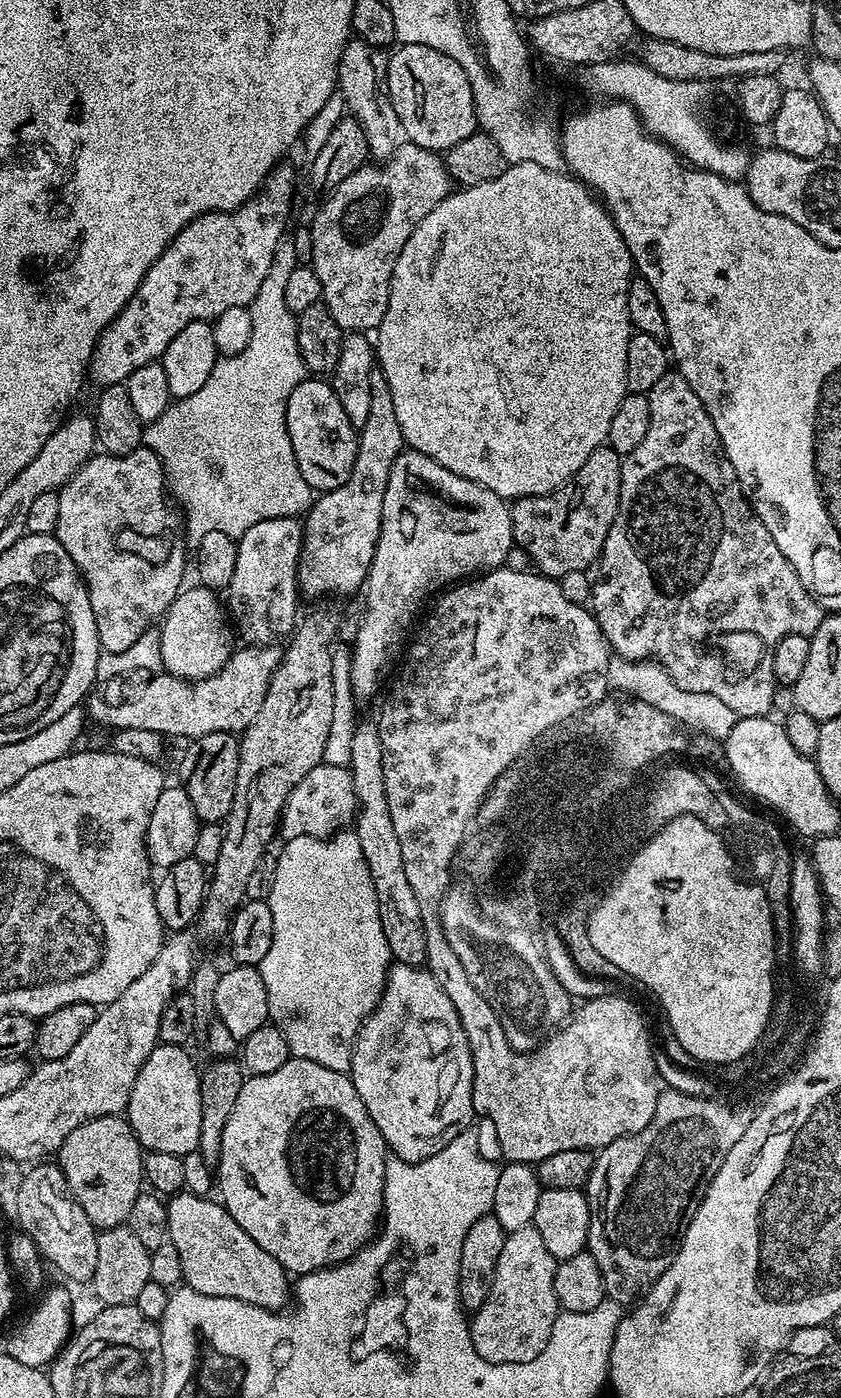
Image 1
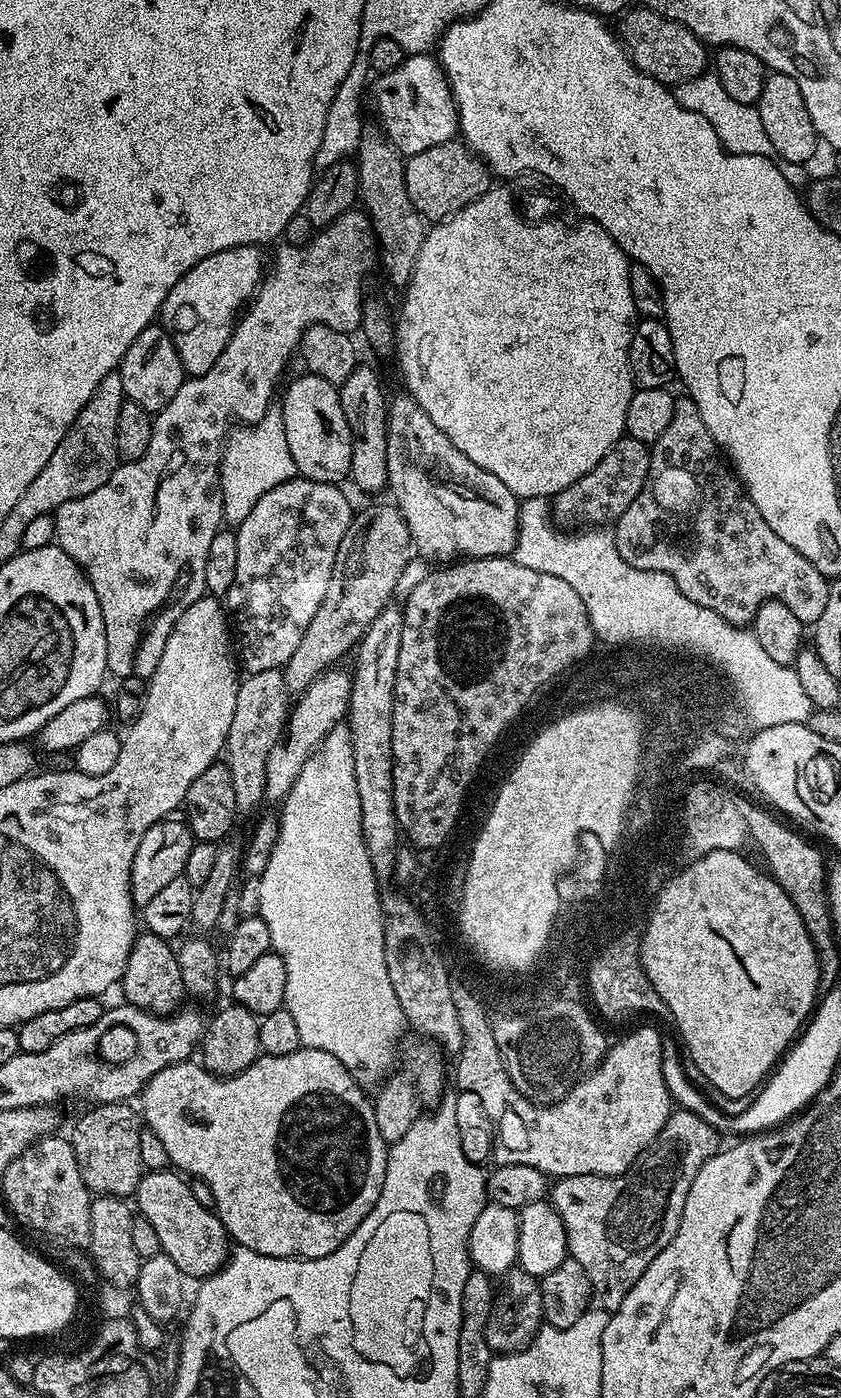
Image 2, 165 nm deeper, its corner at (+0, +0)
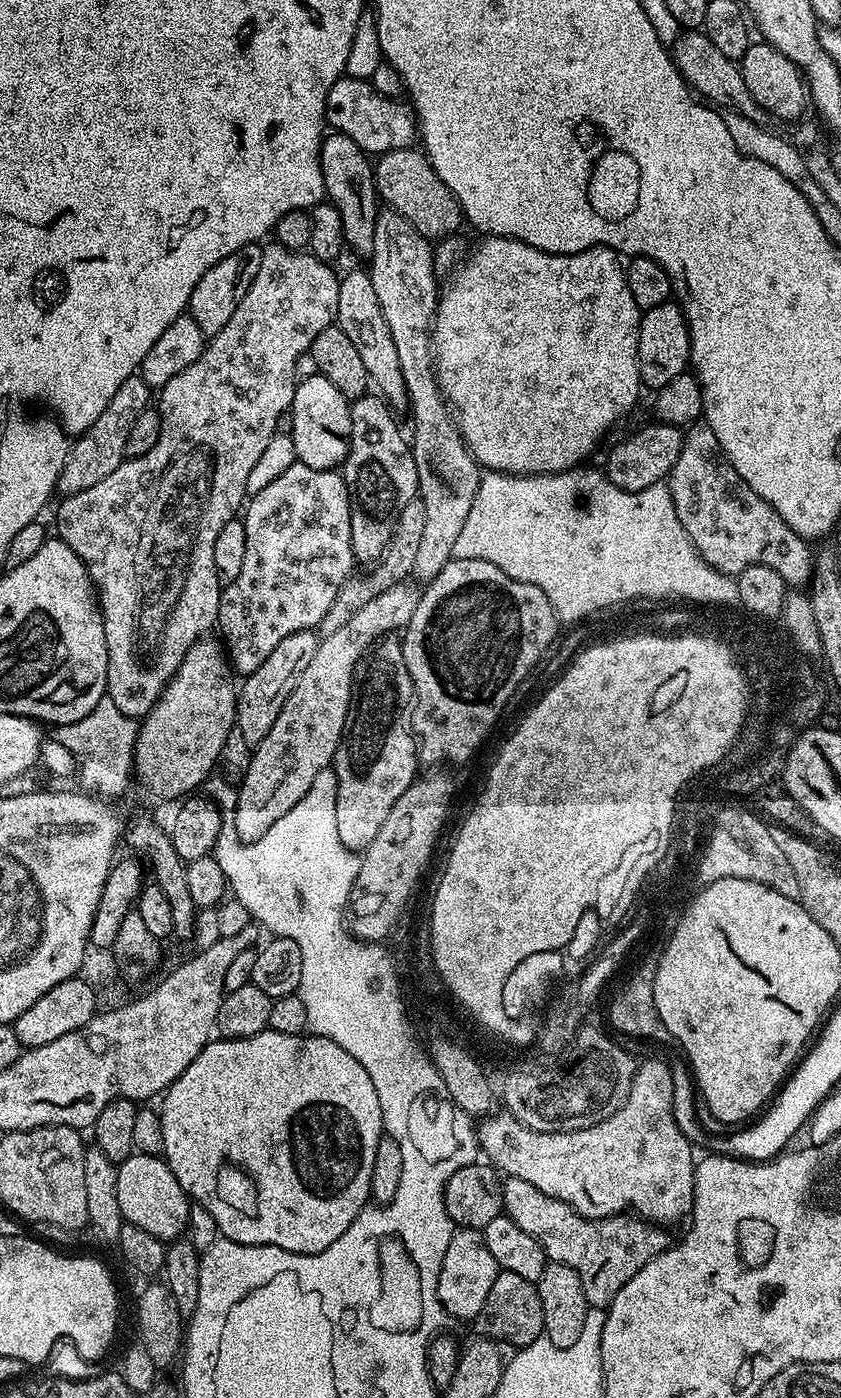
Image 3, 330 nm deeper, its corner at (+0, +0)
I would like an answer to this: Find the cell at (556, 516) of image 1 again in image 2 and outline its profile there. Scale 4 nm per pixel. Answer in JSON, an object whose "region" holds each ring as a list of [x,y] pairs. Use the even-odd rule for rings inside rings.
{"region":[[[623,435],[611,450],[578,482],[566,486],[559,494],[551,497],[550,511],[553,521],[568,530],[584,530],[589,526],[604,526],[619,520],[626,506],[638,498],[638,494],[648,483],[650,458],[649,445],[638,442],[628,435]]]}

